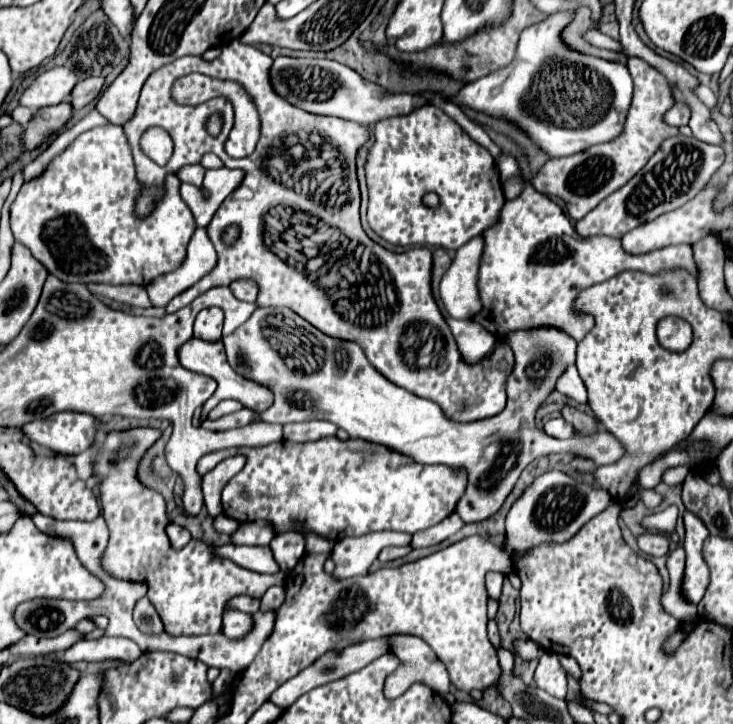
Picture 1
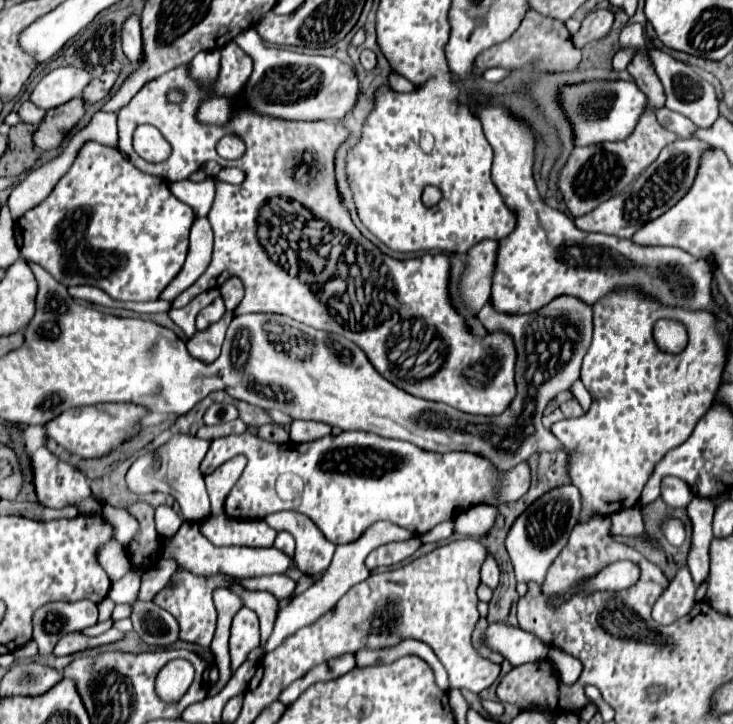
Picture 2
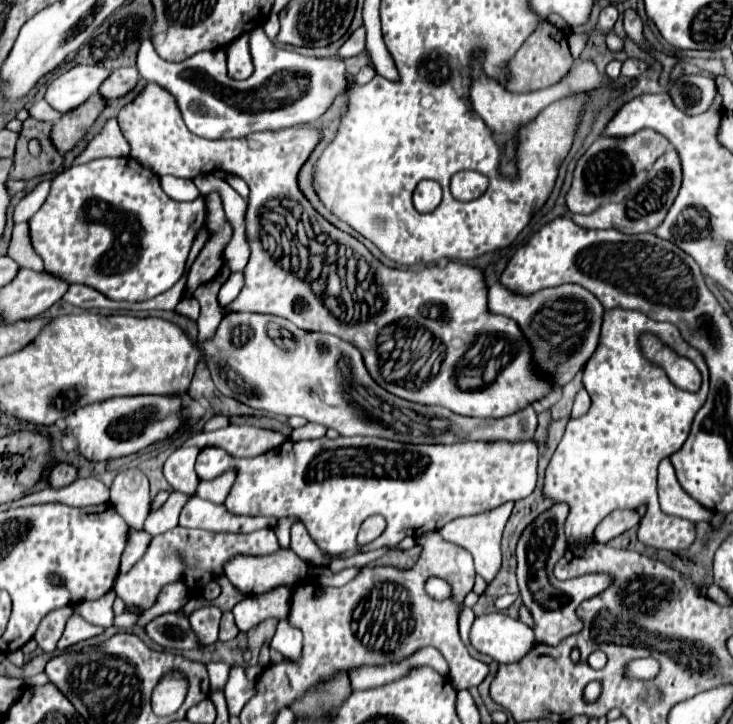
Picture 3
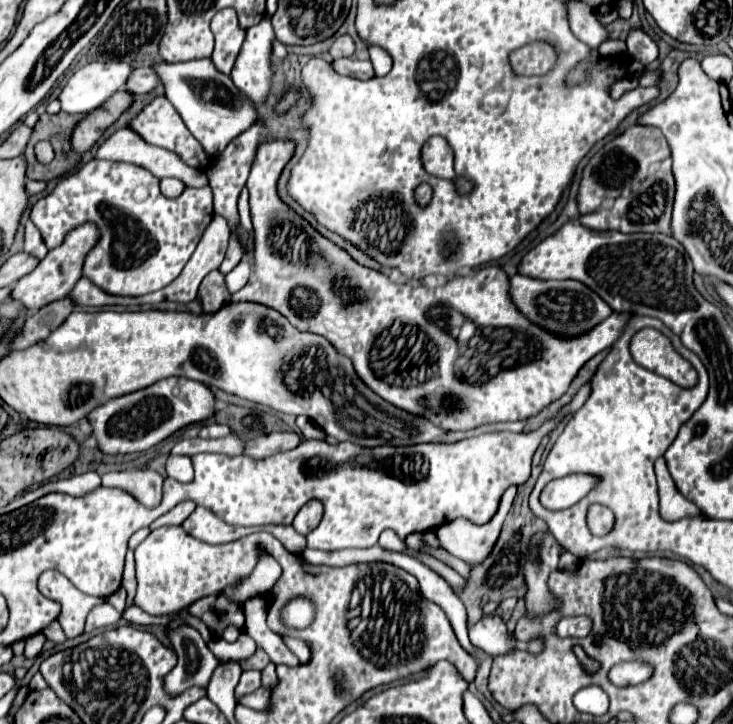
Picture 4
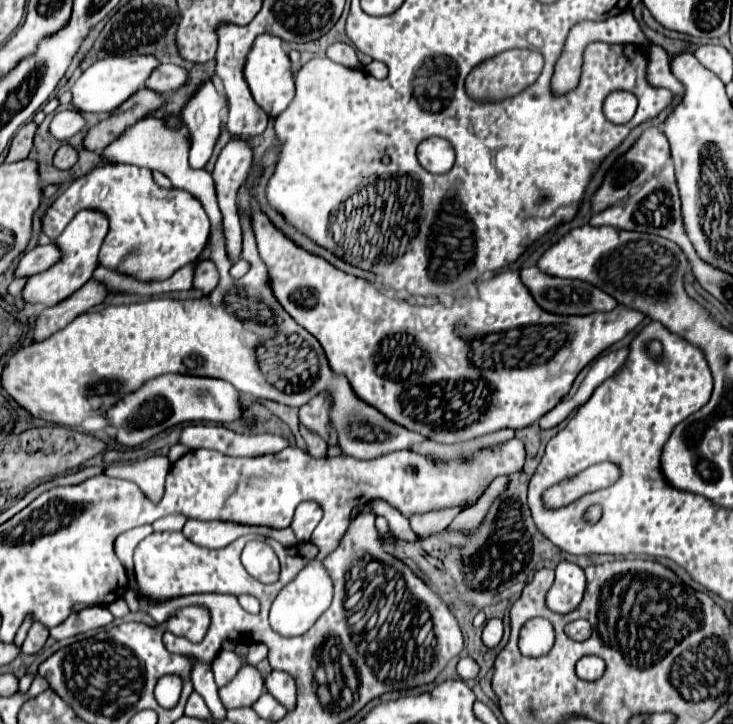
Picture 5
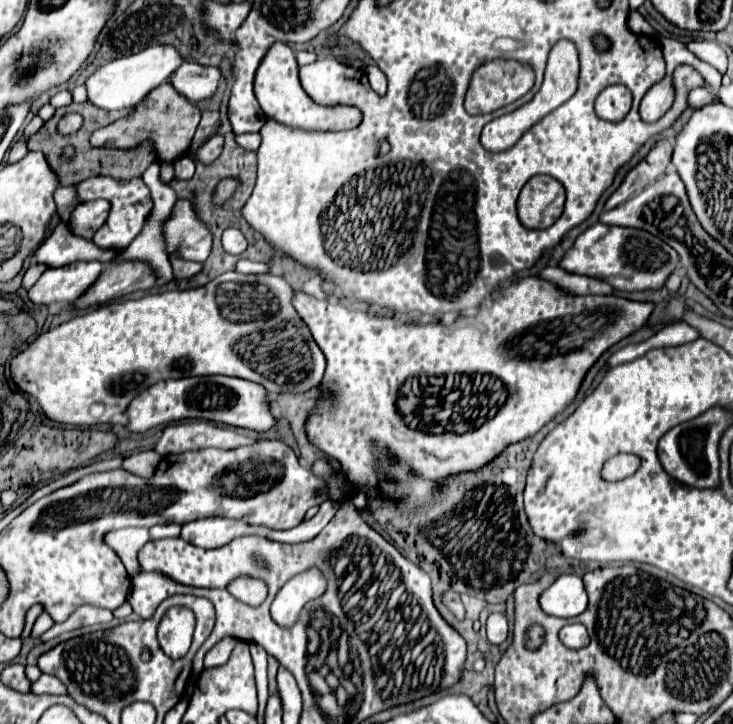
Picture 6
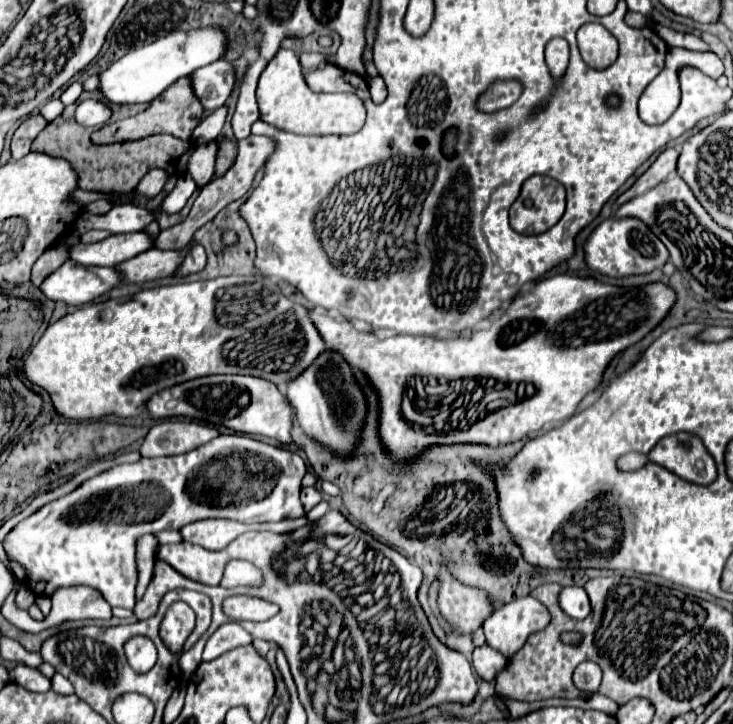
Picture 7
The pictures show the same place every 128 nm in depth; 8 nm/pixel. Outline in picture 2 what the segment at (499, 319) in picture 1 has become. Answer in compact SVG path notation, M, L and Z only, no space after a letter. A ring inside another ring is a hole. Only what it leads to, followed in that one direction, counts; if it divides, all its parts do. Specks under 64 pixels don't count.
M482 106L480 122L486 140L494 148L492 182L498 188L504 204L512 212L518 212L516 228L498 242L490 294L490 302L496 312L532 314L564 294L576 296L584 304L594 304L598 298L618 286L640 286L646 294L656 296L662 304L706 310L714 308L710 294L712 278L704 260L694 258L680 248L634 246L624 238L578 230L570 216L550 208L536 190L532 178L532 130L522 120L510 116L498 106Z

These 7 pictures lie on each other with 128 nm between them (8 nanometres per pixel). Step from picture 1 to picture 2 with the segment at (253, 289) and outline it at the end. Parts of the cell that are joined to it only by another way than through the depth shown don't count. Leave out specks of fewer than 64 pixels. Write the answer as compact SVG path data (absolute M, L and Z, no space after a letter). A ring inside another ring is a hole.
M228 278L222 286L220 286L220 292L224 296L224 304L226 308L232 312L240 300L244 298L244 284L238 280L238 278Z

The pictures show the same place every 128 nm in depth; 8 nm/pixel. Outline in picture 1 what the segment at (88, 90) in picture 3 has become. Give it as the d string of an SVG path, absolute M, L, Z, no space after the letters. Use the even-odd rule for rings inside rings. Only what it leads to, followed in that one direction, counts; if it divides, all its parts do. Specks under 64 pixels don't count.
M64 66L50 68L46 72L40 72L32 80L32 84L22 92L20 104L26 108L32 108L32 110L60 104L62 100L66 100L70 96L76 82L78 82L78 78L72 70L68 70Z

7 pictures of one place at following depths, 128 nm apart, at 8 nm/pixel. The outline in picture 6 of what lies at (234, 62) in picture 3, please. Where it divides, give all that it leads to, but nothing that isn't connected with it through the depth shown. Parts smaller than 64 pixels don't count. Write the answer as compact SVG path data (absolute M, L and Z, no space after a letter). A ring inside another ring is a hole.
M274 42L266 56L260 62L260 68L254 76L254 94L262 112L267 119L273 119L292 128L323 131L344 131L360 124L360 110L352 106L336 106L324 108L312 102L312 98L304 92L298 80L298 64L294 52L284 42Z

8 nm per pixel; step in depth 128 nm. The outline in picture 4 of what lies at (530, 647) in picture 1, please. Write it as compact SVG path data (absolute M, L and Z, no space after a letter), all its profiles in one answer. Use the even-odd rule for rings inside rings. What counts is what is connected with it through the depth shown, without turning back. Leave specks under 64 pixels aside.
M498 614L482 616L474 626L468 628L468 634L472 646L490 656L504 656L520 646L520 642L514 638L514 634L508 632L506 622Z

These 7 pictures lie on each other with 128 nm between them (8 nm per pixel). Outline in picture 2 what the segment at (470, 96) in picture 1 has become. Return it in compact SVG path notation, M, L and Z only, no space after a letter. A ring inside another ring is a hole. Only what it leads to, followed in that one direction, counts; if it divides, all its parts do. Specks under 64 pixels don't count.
M490 68L488 72L482 74L482 78L486 82L502 82L504 78L508 78L512 74L512 70L506 70L506 68ZM592 80L562 86L558 92L560 108L572 128L574 146L600 144L608 140L624 140L632 134L640 112L644 112L644 94L634 82L624 80Z

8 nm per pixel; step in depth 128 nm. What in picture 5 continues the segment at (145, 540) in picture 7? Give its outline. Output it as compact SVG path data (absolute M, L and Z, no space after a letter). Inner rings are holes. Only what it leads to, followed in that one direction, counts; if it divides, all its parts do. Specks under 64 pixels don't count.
M138 526L138 528L132 528L124 534L120 534L116 538L116 554L120 558L120 562L124 564L124 568L132 574L132 554L134 554L134 548L138 546L138 542L142 542L148 534L152 534L152 526Z

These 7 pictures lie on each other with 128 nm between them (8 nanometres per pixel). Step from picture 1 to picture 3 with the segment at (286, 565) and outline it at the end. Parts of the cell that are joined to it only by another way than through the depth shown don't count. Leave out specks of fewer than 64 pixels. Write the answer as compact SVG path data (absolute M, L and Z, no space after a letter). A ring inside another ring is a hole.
M282 518L282 520L278 520L278 526L274 528L274 532L278 536L278 542L280 542L280 548L290 546L290 524L292 522L294 522L294 518Z

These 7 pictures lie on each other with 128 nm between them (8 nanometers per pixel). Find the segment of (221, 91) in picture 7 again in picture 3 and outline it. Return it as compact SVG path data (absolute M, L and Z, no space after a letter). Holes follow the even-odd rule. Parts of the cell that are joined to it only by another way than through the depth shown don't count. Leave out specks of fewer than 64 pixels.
M118 68L114 70L102 84L100 84L100 90L98 94L104 98L104 100L114 100L126 92L130 92L136 82L138 82L138 72L136 68Z

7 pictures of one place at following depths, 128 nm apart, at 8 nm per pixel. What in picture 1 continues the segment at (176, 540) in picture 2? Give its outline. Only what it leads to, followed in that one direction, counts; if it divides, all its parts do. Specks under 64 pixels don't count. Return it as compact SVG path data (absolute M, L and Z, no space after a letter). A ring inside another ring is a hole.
M222 546L222 548L214 548L218 556L230 558L232 562L240 564L242 568L248 568L252 572L260 572L260 574L278 574L280 566L276 564L272 550L268 546Z

